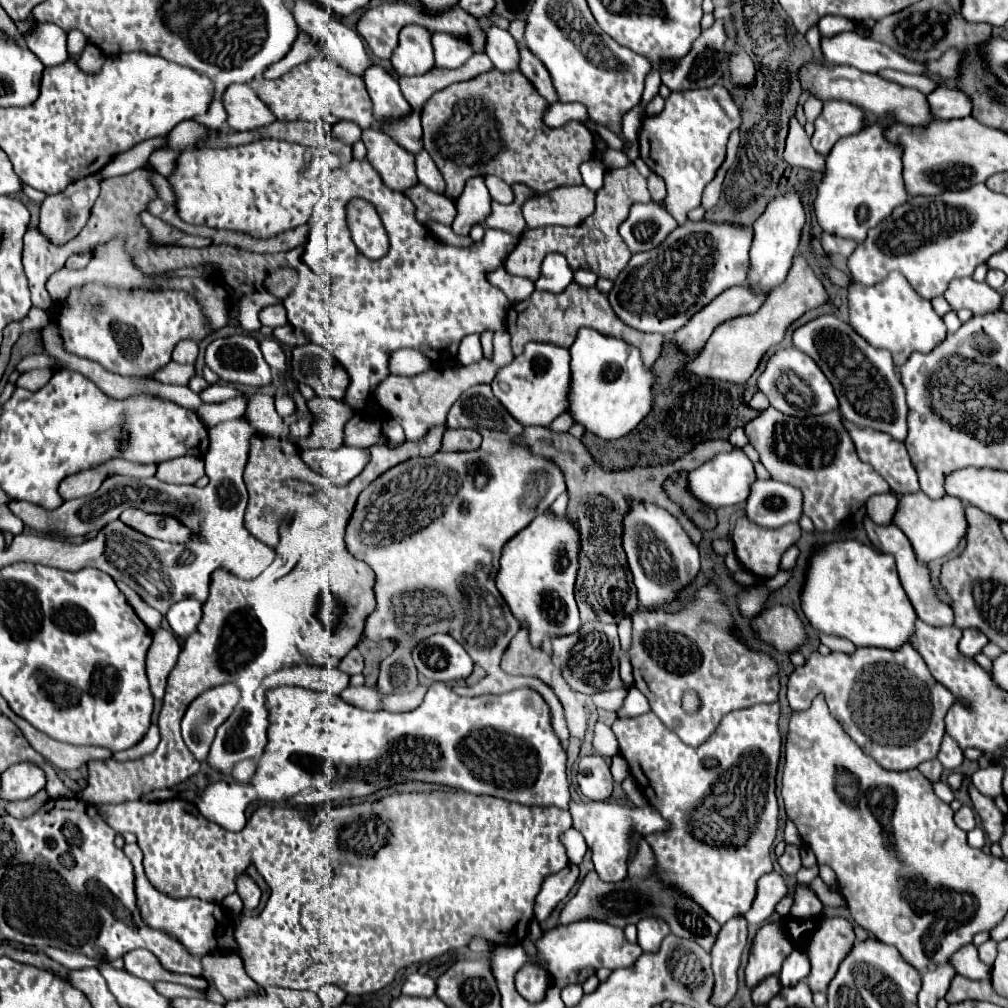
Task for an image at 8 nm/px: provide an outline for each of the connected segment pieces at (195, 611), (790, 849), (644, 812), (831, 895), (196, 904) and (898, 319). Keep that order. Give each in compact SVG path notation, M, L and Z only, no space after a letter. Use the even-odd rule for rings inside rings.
M185 598L177 604L173 604L165 618L169 620L169 624L177 636L187 638L189 634L193 634L197 630L201 616L203 616L201 602L197 602L193 598Z
M793 844L785 846L785 854L779 858L779 866L783 868L783 872L787 874L795 874L801 868L801 856L799 856L799 848Z
M571 802L569 808L573 816L573 828L577 828L585 842L593 850L595 870L601 872L603 882L619 882L627 876L627 854L629 854L629 834L637 830L639 834L651 834L667 828L667 822L651 806L647 808L625 808L613 802Z
M813 880L810 887L825 906L844 907L846 905L843 896L838 891L829 891L822 880Z
M125 844L123 852L125 852L125 856L131 860L131 864L135 868L135 894L137 894L137 906L141 910L141 918L151 928L165 930L165 932L173 934L193 954L203 956L207 952L216 951L219 947L221 950L228 949L236 953L239 952L234 938L234 922L219 904L205 902L205 900L199 900L199 898L169 898L169 896L157 892L149 884L149 880L145 878L145 872L143 872L143 866L141 866L143 854L141 854L139 846L137 844ZM223 938L227 938L227 941L223 941Z
M817 238L811 240L811 248L813 248L813 252L815 252L815 256L821 264L821 270L827 272L829 280L833 284L848 289L849 318L851 318L849 324L871 346L889 350L891 356L893 356L895 366L903 366L913 350L925 352L925 354L931 352L945 338L947 330L945 330L945 324L943 324L941 316L935 314L929 300L923 300L921 296L915 294L915 290L907 284L907 280L903 280L903 276L899 272L891 272L885 280L881 280L873 286L850 284L848 283L849 276L845 272L837 270L833 264L829 264L823 258L823 252L819 252L819 240Z

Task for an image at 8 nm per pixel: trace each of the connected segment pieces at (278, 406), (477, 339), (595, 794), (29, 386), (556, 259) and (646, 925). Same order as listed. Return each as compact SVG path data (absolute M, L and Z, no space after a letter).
M275 396L275 410L277 410L279 416L287 418L287 416L291 416L295 412L295 404L287 396Z
M471 334L461 340L459 346L459 364L475 364L483 360L483 348L481 348L481 334Z
M589 754L581 758L577 784L589 800L607 800L611 796L613 778L609 772L609 764L603 760L603 756Z
M31 370L31 372L23 372L17 380L17 386L19 388L25 388L25 390L39 390L43 388L43 384L47 382L41 382L41 370Z
M549 254L543 260L541 276L535 282L535 290L559 294L559 292L563 292L563 288L567 288L571 284L571 280L573 280L573 272L571 272L567 260L561 254Z
M651 916L651 918L643 918L637 922L637 938L639 938L639 946L643 948L643 952L657 952L663 938L669 934L671 930L663 918Z

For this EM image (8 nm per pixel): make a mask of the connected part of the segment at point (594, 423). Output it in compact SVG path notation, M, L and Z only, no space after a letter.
M581 328L569 348L571 388L567 394L567 412L575 424L609 442L627 436L651 410L653 370L645 370L639 350L619 338L607 338L591 328Z

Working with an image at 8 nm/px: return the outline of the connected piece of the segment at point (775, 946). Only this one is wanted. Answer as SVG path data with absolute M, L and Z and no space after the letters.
M779 922L761 926L751 942L749 964L745 968L745 986L753 990L761 980L777 976L781 972L783 960L791 954L791 950L791 942L783 934Z

